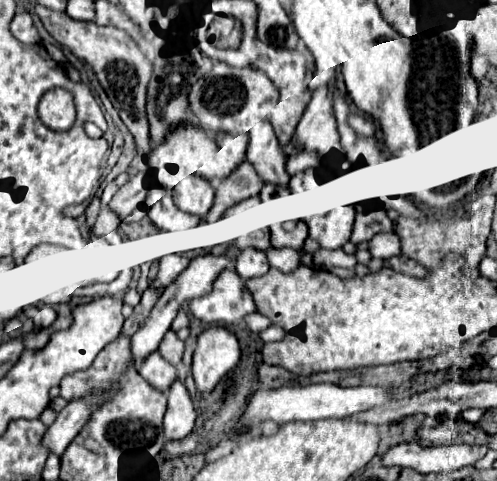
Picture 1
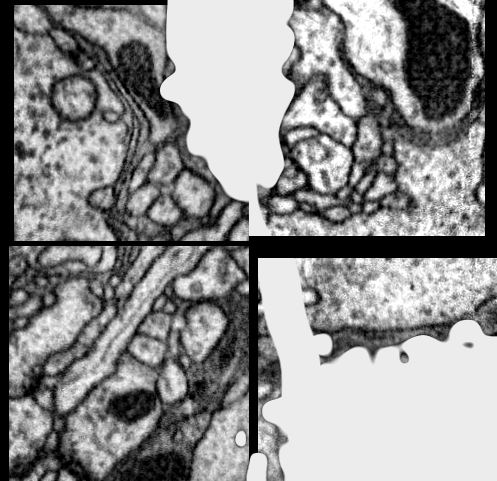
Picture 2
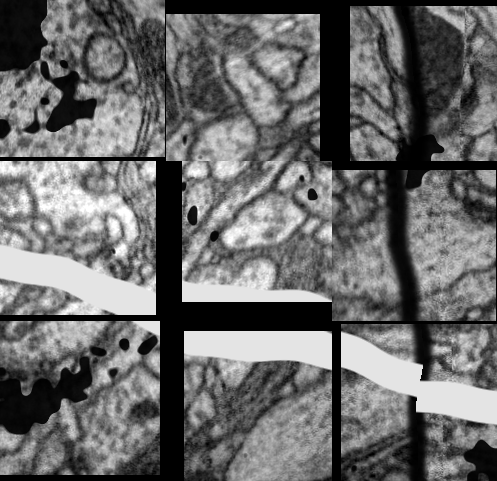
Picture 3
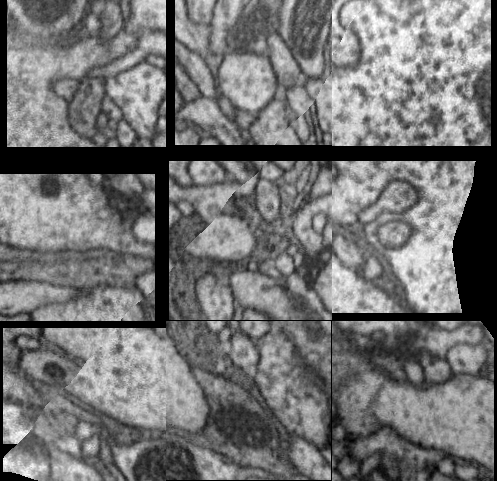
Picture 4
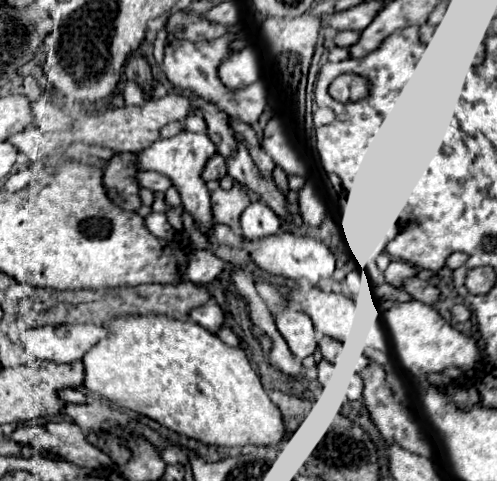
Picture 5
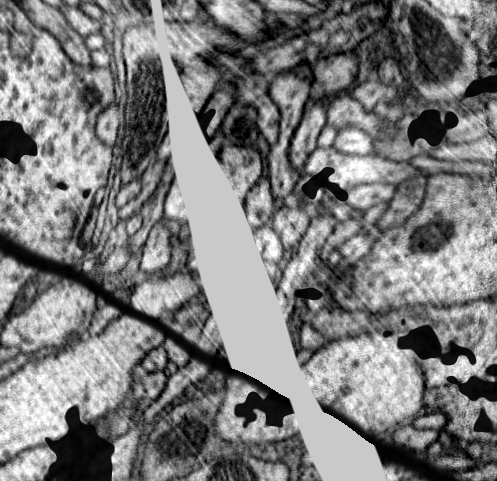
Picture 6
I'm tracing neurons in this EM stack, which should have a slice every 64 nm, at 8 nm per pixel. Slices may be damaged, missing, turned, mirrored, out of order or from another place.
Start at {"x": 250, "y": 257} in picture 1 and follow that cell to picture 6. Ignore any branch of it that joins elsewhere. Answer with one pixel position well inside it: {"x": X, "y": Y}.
{"x": 267, "y": 244}

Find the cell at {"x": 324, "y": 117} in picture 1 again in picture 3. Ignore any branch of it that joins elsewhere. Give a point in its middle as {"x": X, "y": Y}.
{"x": 362, "y": 105}

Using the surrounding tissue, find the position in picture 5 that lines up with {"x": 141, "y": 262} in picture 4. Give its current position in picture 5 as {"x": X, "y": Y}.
{"x": 202, "y": 298}

